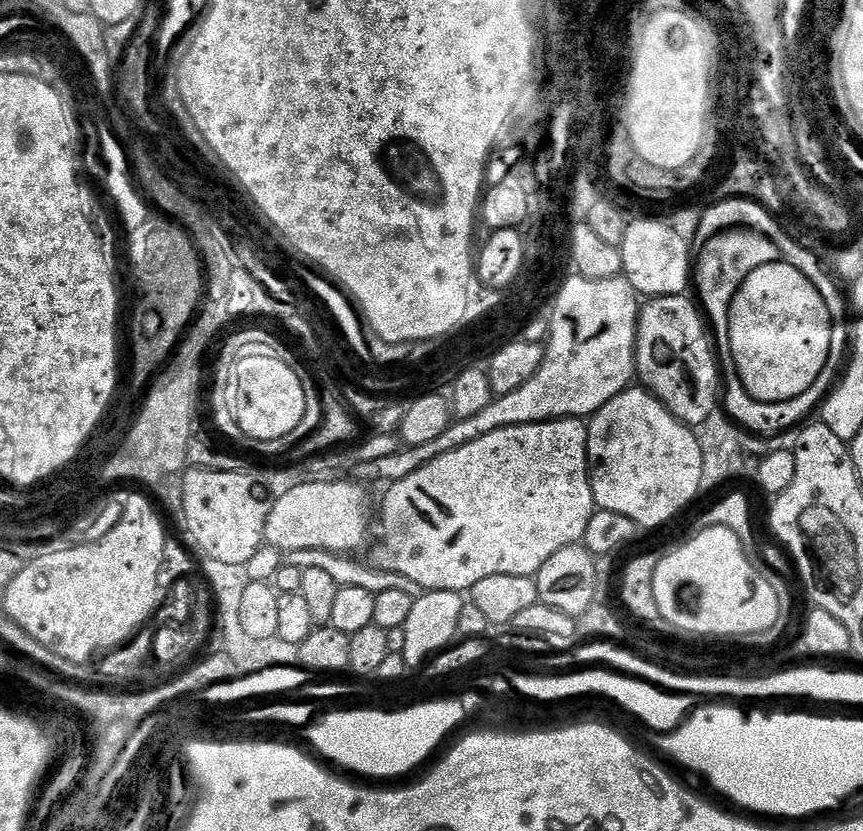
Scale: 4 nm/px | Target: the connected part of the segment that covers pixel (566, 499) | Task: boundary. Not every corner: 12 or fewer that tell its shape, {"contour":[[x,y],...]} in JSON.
{"contour":[[588,425],[494,430],[380,508],[377,569],[535,577],[597,511]]}

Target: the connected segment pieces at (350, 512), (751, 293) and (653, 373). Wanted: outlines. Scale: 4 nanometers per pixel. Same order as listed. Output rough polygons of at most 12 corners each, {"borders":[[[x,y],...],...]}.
{"borders":[[[316,478],[275,497],[264,539],[282,554],[356,554],[368,492]],[[758,266],[730,310],[752,399],[793,400],[828,361],[830,310],[802,270]],[[691,295],[653,296],[636,323],[636,376],[683,424],[722,396]]]}

